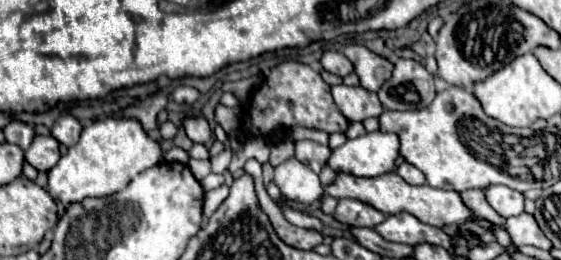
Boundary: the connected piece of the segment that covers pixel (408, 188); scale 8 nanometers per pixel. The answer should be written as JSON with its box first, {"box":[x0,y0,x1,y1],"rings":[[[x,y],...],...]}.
{"box":[324,171,474,235],"rings":[[[396,171],[378,175],[378,177],[370,177],[370,179],[362,179],[350,173],[336,173],[336,179],[330,185],[324,185],[324,197],[350,197],[350,199],[360,199],[372,207],[376,207],[378,211],[382,211],[384,215],[396,215],[396,213],[410,213],[416,219],[420,219],[422,223],[434,225],[444,229],[448,235],[452,235],[458,225],[462,225],[464,221],[468,221],[470,217],[474,217],[474,213],[462,203],[460,195],[456,191],[444,191],[444,189],[434,189],[430,185],[410,185],[406,183]]]}

